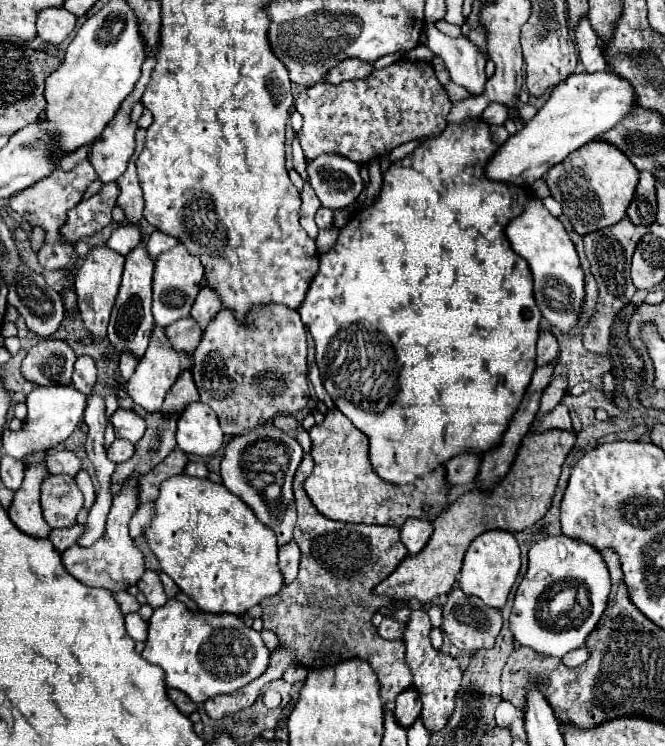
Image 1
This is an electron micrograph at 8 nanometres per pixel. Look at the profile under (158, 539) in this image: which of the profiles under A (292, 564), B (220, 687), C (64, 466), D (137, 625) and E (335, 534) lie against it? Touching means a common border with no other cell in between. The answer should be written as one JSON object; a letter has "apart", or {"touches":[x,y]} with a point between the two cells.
{"A":{"touches":[279,565]},"B":{"touches":[221,612]},"C":"apart","D":"apart","E":{"touches":[273,595]}}

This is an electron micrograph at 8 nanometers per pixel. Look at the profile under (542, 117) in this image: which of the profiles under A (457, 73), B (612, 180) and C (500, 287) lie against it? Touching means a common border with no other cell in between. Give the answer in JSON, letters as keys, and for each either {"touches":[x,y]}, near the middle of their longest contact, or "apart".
{"A":"apart","B":{"touches":[568,155]},"C":{"touches":[498,180]}}

